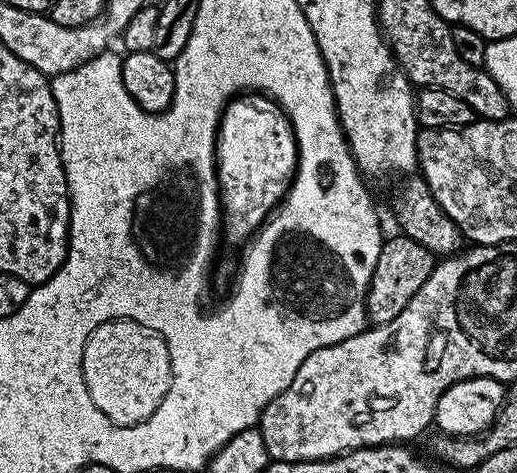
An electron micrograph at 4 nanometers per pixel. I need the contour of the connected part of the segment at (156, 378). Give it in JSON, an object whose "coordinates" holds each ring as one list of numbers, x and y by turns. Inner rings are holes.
{"coordinates":[[91,332,93,342,83,344,81,367,83,368,83,384,87,384,87,396,111,420,118,429,137,428,146,418,150,418,159,408,163,396,171,388,173,378,177,378,173,355,169,351,169,337,163,332,153,332,153,350,137,350,137,346,117,346,113,350,113,342,105,342,105,346,97,346,97,334],[101,354,129,354,129,358,101,358],[133,354,149,354,149,358,133,358]]}

